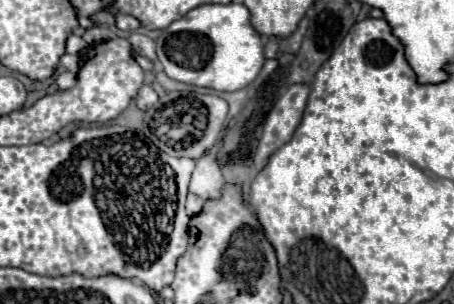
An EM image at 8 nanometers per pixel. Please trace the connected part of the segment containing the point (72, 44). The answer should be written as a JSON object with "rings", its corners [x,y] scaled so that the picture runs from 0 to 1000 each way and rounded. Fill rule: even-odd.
{"rings":[[[161,109],[161,115],[148,128],[148,141],[143,141],[143,168],[156,174],[156,181],[178,174],[183,161],[192,161],[192,141],[187,141],[174,115],[165,115],[165,109]]]}

